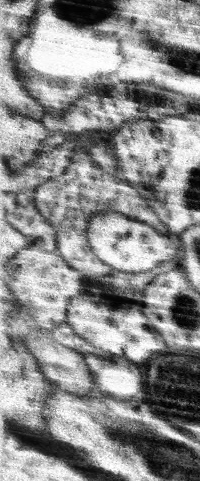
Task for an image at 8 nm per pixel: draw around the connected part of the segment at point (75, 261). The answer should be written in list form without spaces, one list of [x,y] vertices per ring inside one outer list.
[[[77,148],[73,164],[65,171],[63,176],[51,179],[36,190],[35,203],[37,208],[53,227],[57,227],[58,252],[73,265],[73,268],[84,272],[87,277],[111,275],[115,267],[105,263],[93,250],[89,240],[89,227],[93,222],[93,215],[101,211],[117,211],[121,214],[152,224],[161,232],[169,232],[167,223],[153,212],[149,202],[141,196],[135,187],[125,179],[105,172],[85,148]]]

